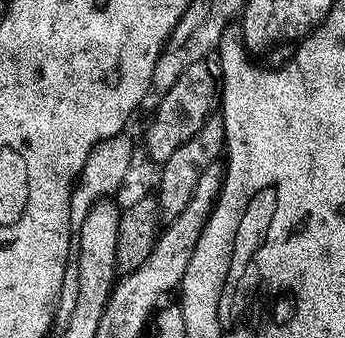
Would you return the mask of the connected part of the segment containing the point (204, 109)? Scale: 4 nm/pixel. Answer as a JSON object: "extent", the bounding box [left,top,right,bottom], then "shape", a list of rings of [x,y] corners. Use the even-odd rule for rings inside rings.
{"extent":[143,62,216,165],"shape":[[[206,62],[189,65],[189,69],[185,69],[185,73],[177,77],[177,81],[173,81],[171,88],[158,96],[159,108],[155,111],[155,120],[148,125],[147,132],[143,135],[143,147],[155,165],[169,161],[174,151],[181,149],[181,145],[185,145],[185,141],[189,141],[189,137],[193,137],[193,133],[201,129],[204,120],[214,108],[211,106],[214,103],[216,106],[215,79],[207,66]]]}

